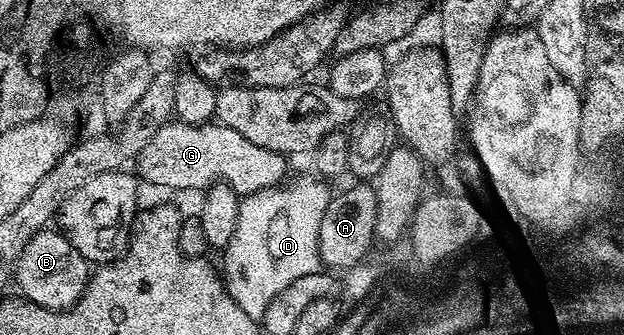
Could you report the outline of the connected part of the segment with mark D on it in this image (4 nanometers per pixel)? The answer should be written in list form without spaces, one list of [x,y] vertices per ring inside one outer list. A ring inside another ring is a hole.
[[[312,179],[267,187],[239,200],[236,228],[222,251],[222,278],[232,300],[248,315],[263,316],[270,301],[274,301],[290,281],[298,281],[298,277],[322,270],[318,229],[322,225],[322,213],[328,204],[330,191],[324,188],[327,186],[323,182]]]

